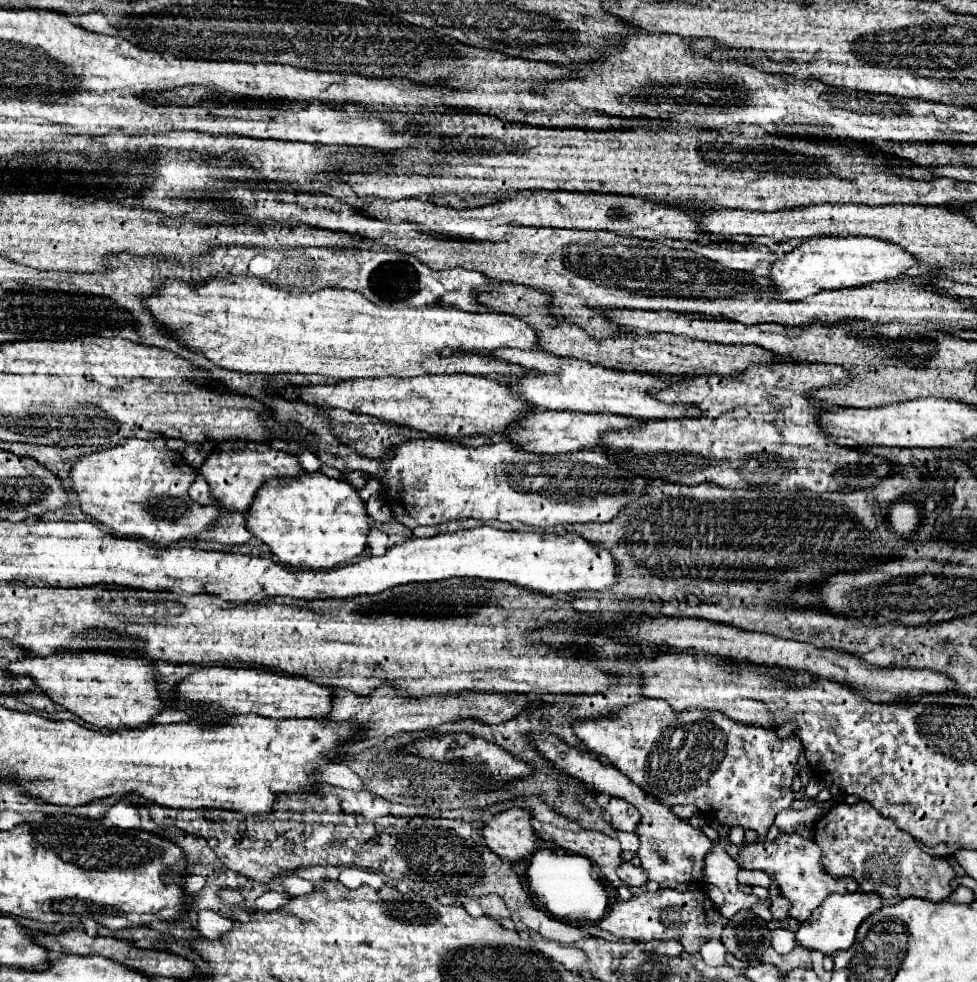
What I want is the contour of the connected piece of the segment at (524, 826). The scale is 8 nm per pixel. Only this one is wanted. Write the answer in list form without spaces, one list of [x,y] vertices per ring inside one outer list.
[[[505,809],[497,813],[485,827],[483,839],[487,847],[509,861],[519,861],[535,853],[537,835],[531,827],[531,813],[527,809]]]

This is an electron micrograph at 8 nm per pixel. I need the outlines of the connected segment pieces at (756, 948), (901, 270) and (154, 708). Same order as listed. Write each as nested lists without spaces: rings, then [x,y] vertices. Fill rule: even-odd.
[[[751,909],[737,911],[721,933],[725,949],[741,961],[759,961],[771,945],[771,931]]]
[[[813,237],[801,241],[785,257],[779,257],[769,273],[771,285],[777,289],[781,301],[803,301],[809,295],[821,291],[865,287],[877,281],[893,281],[917,267],[917,261],[909,257],[897,245],[889,245],[873,237]]]
[[[63,651],[49,657],[19,659],[17,663],[9,663],[5,671],[11,675],[31,677],[41,693],[99,729],[117,731],[121,727],[143,727],[153,715],[163,711],[163,703],[159,701],[155,687],[155,671],[142,657],[117,657],[99,651]]]

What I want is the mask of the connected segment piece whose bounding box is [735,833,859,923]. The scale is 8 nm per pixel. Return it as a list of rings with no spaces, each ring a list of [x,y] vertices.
[[[781,833],[773,841],[755,841],[755,843],[743,845],[739,849],[739,855],[735,857],[741,869],[755,869],[755,871],[765,871],[767,875],[771,875],[777,881],[781,895],[789,899],[791,903],[789,915],[801,923],[809,919],[813,909],[817,909],[827,895],[855,893],[859,889],[857,881],[853,881],[851,877],[843,877],[843,879],[829,877],[821,869],[819,859],[821,859],[821,849],[817,849],[817,843],[813,839],[805,839],[799,833]]]

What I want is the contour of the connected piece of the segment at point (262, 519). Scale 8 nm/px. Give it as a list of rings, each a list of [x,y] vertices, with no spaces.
[[[301,473],[291,479],[269,479],[261,485],[253,503],[245,515],[245,527],[259,537],[269,549],[279,557],[281,563],[293,569],[335,569],[343,561],[359,557],[367,545],[369,515],[365,503],[359,499],[357,491],[345,483],[331,479],[323,473]]]

